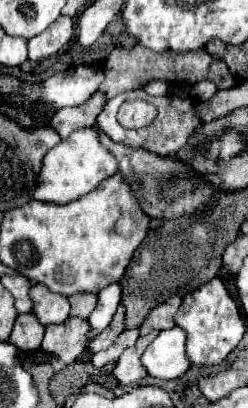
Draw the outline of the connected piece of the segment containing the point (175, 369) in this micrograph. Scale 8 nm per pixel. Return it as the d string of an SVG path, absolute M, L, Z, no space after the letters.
M172 327L170 331L160 331L160 335L148 345L142 355L142 363L148 375L158 379L178 379L190 369L186 357L186 331Z

